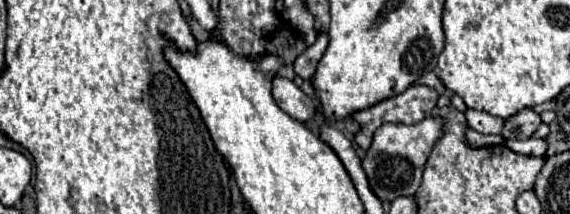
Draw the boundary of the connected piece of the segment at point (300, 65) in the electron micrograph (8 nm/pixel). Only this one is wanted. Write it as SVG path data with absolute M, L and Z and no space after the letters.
M321 33L317 37L317 41L311 47L307 47L307 51L303 55L299 55L299 59L295 61L295 65L293 65L295 73L299 77L303 77L307 83L311 83L311 79L315 75L315 67L317 67L319 59L323 57L323 51L327 49L327 43L329 43L329 35Z

